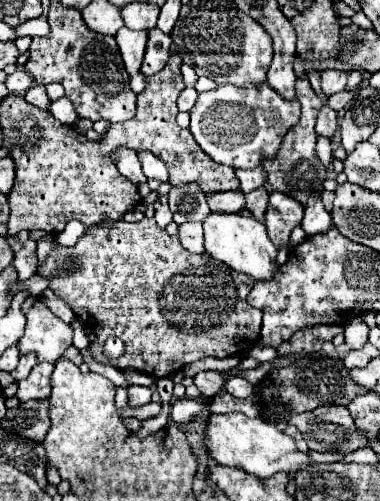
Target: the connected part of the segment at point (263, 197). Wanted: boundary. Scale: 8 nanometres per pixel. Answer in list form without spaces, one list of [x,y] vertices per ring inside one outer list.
[[[258,188],[254,192],[246,194],[246,208],[252,212],[256,220],[264,220],[264,212],[268,208],[268,192],[264,188]]]

